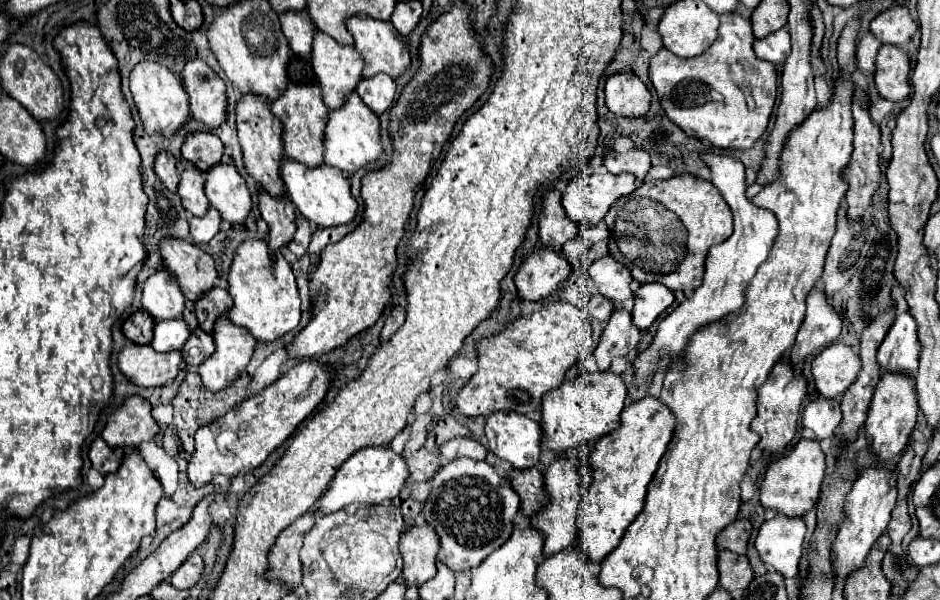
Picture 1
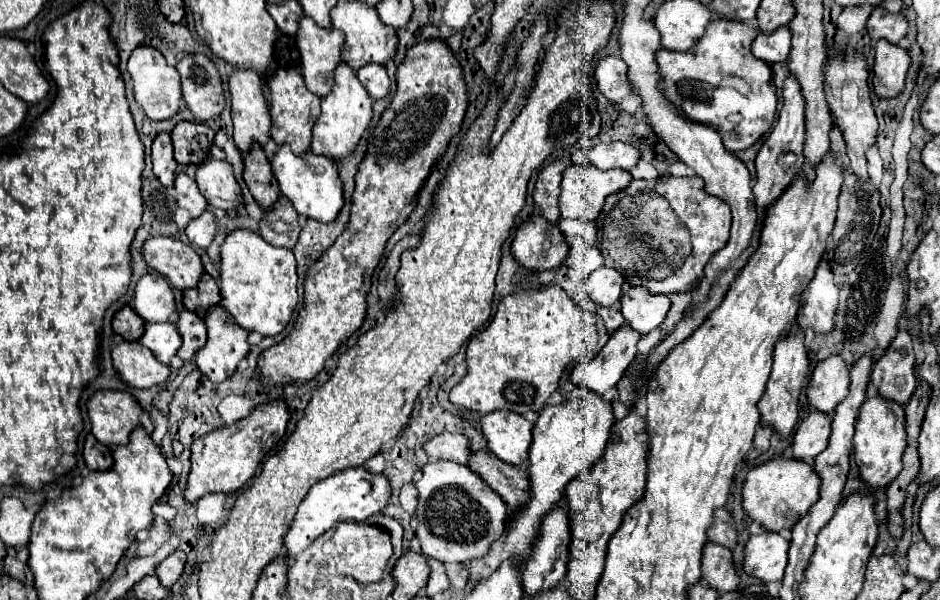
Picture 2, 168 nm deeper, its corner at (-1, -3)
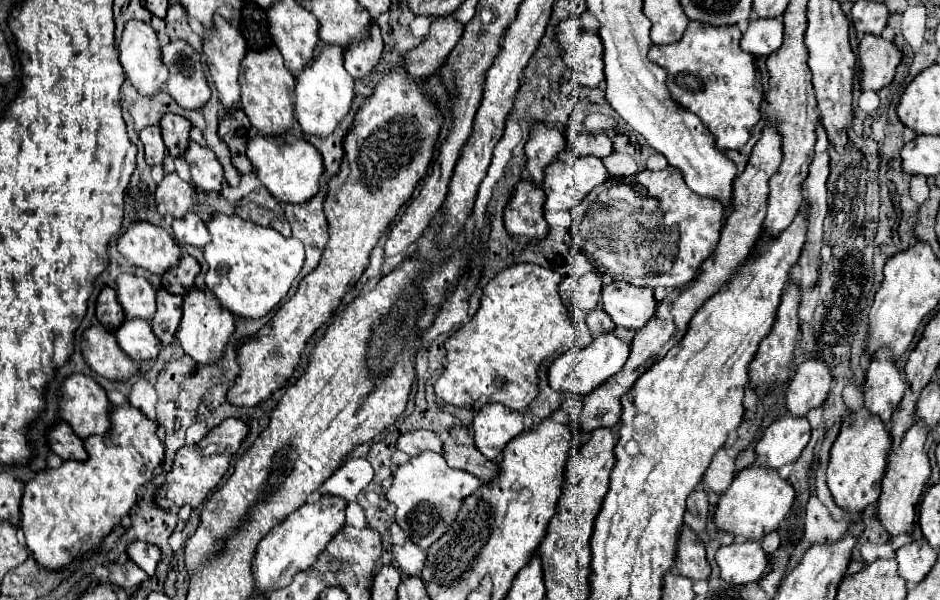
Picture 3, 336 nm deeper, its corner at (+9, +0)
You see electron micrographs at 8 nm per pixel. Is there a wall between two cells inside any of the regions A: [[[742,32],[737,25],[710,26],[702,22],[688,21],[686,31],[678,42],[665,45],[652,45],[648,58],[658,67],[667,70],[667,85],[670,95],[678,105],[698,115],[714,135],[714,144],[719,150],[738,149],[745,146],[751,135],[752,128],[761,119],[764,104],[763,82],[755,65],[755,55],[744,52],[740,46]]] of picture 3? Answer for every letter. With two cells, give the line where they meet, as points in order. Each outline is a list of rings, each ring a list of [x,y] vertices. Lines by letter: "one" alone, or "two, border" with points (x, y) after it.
A: one

